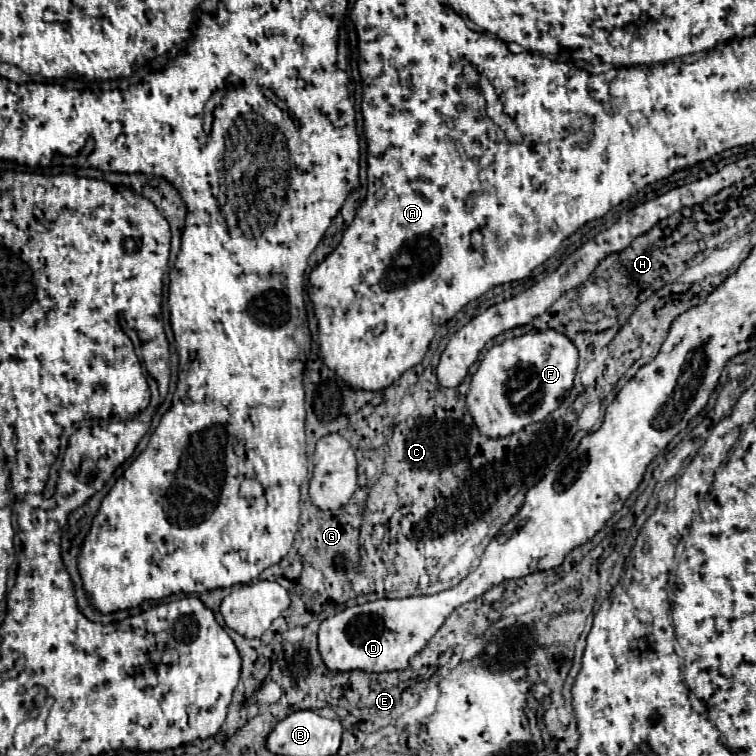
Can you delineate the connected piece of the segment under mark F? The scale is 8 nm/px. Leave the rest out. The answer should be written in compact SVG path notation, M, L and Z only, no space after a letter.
M553 329L530 331L493 345L481 359L467 391L467 411L481 435L499 439L519 433L523 427L553 413L573 387L577 349Z

